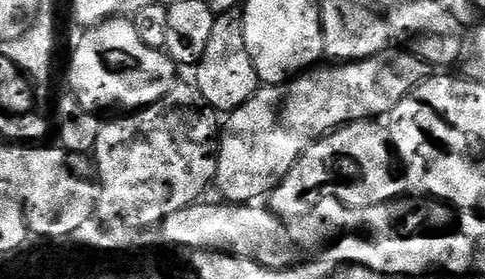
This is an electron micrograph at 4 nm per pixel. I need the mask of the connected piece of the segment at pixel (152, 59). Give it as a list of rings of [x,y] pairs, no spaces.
[[[114,19],[101,25],[92,26],[81,37],[81,42],[73,49],[73,58],[69,61],[69,85],[71,96],[82,109],[97,115],[100,109],[117,109],[113,111],[136,111],[146,105],[154,105],[164,93],[168,93],[175,84],[173,60],[160,49],[147,47],[136,33],[132,20]]]

